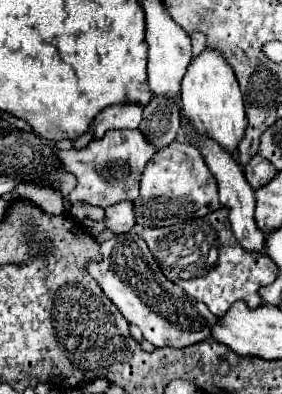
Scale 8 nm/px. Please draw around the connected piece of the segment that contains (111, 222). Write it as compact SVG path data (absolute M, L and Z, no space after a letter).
M124 201L120 205L112 205L112 209L106 209L104 221L100 223L88 223L86 231L90 235L100 235L102 231L112 231L112 233L128 233L134 227L134 213L132 213L132 203Z

